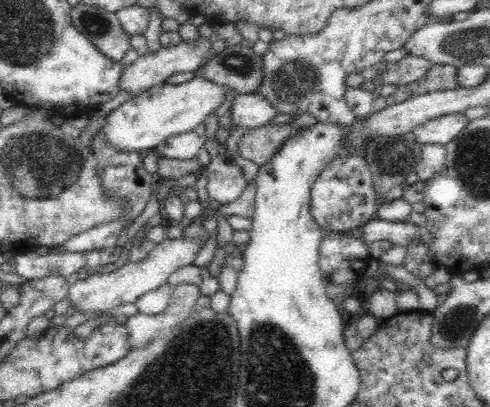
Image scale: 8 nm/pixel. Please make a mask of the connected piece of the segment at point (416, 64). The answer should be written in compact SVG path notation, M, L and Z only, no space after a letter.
M407 54L400 62L387 64L383 70L382 83L406 85L417 82L420 78L424 78L434 63L430 63L425 57Z

